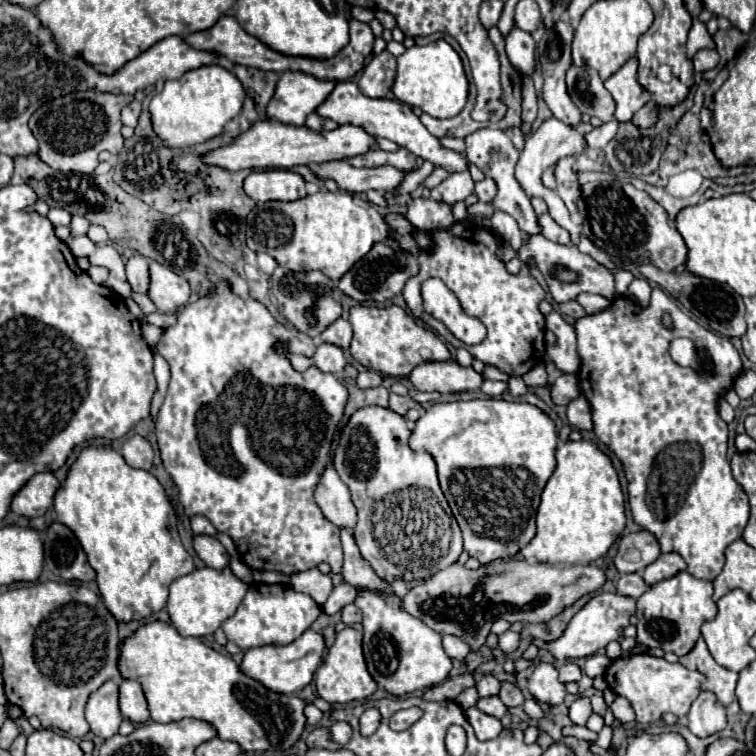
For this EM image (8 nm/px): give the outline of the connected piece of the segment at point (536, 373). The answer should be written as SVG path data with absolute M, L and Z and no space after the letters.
M542 362L536 364L530 372L526 372L526 374L522 376L522 380L524 380L526 386L530 386L530 388L544 388L544 386L548 386L548 376L546 376L544 364L542 364Z

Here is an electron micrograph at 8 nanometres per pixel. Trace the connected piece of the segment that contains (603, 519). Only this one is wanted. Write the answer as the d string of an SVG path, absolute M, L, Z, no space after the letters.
M580 440L580 442L564 442L556 448L556 460L558 466L550 480L544 486L542 500L536 512L536 536L520 550L520 556L524 560L544 562L544 564L590 564L604 556L608 548L616 542L616 538L622 534L626 526L626 514L624 514L624 494L620 490L618 474L612 468L612 462L606 454L602 454L592 442Z

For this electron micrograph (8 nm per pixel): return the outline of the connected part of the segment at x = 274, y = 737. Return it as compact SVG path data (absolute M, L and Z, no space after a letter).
M160 620L148 622L148 624L144 624L144 626L140 626L132 636L128 636L128 638L122 642L122 648L120 648L118 670L120 670L122 678L130 678L130 680L140 682L140 686L142 686L142 690L144 690L144 694L146 694L148 710L150 710L154 722L174 722L174 720L182 720L184 716L188 716L188 718L198 718L198 720L208 720L212 726L216 726L218 736L220 736L222 740L236 740L236 742L242 746L242 750L246 750L246 752L288 750L288 748L294 746L294 742L300 738L300 734L302 734L302 730L304 730L304 726L306 726L306 718L304 718L304 706L306 706L306 702L304 702L304 700L300 700L300 698L296 698L296 696L288 696L288 694L286 694L286 696L284 696L284 694L276 694L276 692L272 692L272 690L268 690L268 694L266 694L266 688L260 686L260 682L248 678L246 674L240 674L238 664L236 664L230 656L224 656L224 654L220 654L220 652L216 652L216 650L204 646L198 638L184 638L184 636L180 636L180 634L176 632L176 628L174 628L172 624L168 624L168 622L160 622Z

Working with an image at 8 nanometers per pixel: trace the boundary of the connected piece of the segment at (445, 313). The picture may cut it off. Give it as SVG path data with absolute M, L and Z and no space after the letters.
M430 278L424 282L422 298L426 312L442 320L446 328L464 344L480 344L486 338L486 326L462 310L460 300L440 278Z

